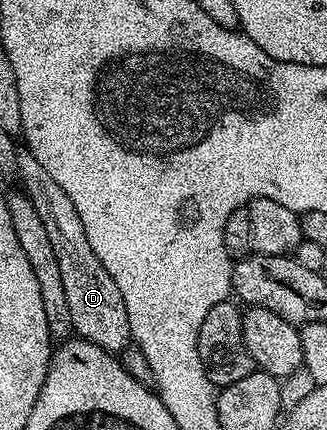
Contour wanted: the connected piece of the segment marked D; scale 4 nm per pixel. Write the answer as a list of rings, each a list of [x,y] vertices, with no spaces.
[[[28,149],[21,150],[17,157],[17,180],[20,181],[23,194],[32,201],[32,207],[39,214],[40,221],[43,222],[44,229],[50,239],[52,249],[55,251],[56,262],[59,264],[60,277],[63,278],[64,293],[67,294],[68,309],[71,310],[72,325],[75,334],[89,343],[96,344],[100,348],[110,352],[110,354],[120,353],[130,342],[130,326],[128,325],[128,315],[124,304],[124,297],[120,294],[120,289],[108,274],[108,269],[101,264],[96,253],[92,253],[92,247],[85,236],[84,225],[81,224],[80,217],[77,216],[76,205],[68,198],[68,193],[60,189],[60,185],[48,174],[48,169],[41,165],[40,161],[31,154]]]

